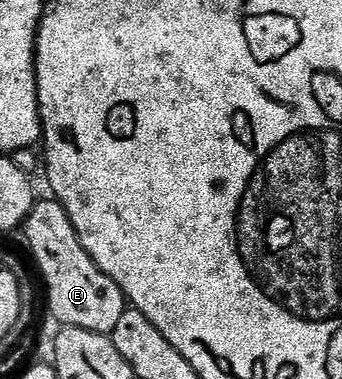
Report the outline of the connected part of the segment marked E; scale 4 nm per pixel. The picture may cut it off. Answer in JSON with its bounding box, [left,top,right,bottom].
[23,200,127,335]

